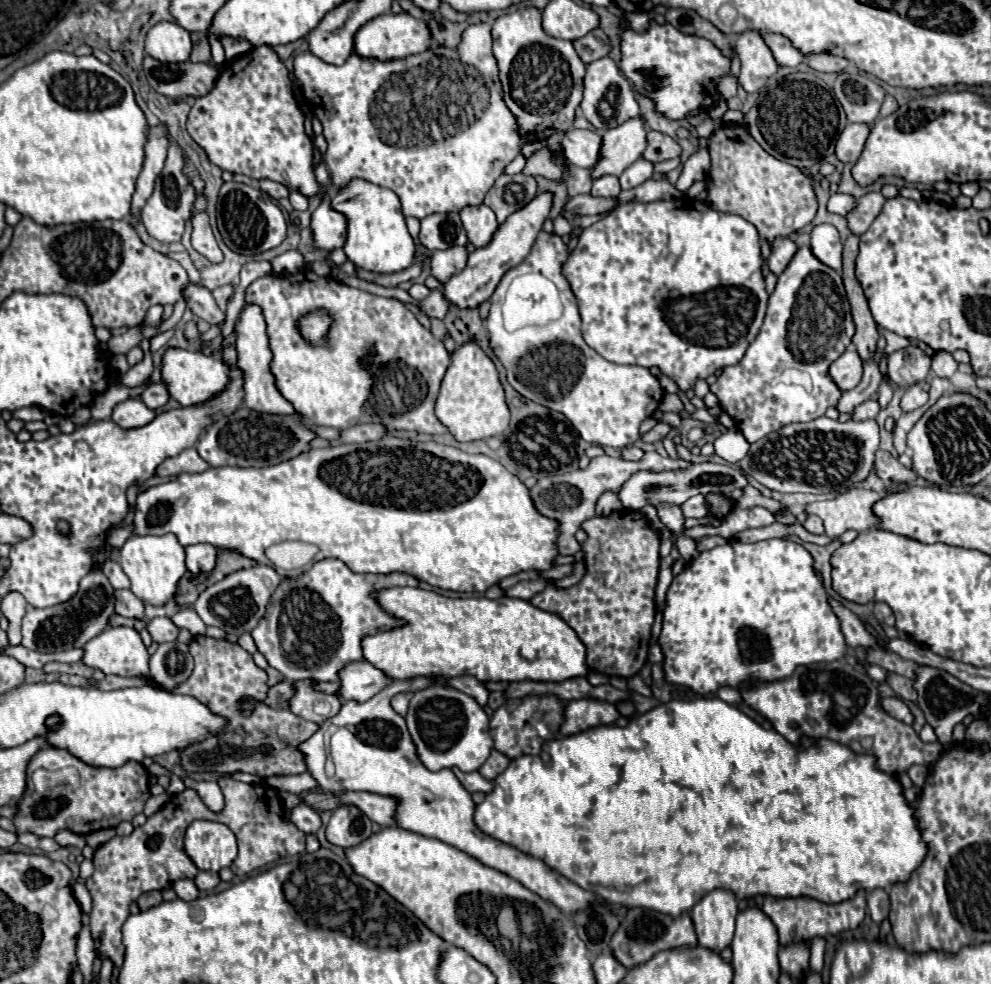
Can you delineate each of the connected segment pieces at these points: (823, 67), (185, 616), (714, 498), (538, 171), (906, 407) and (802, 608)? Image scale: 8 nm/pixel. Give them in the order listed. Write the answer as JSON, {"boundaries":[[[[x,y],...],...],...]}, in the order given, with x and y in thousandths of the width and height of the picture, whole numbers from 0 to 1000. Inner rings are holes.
{"boundaries":[[[[819,54],[819,56],[813,56],[811,62],[821,72],[827,72],[827,74],[848,74],[856,66],[856,62],[852,58],[844,58],[844,56],[836,56],[836,54]]],[[[194,617],[182,619],[182,621],[176,623],[172,629],[174,629],[174,633],[178,633],[178,637],[186,637],[186,639],[190,639],[194,645],[206,645],[206,643],[208,643],[208,635],[204,633],[204,629],[200,627],[200,623],[198,623]]],[[[716,501],[716,503],[712,503],[712,513],[714,513],[714,519],[718,521],[718,523],[723,523],[725,527],[729,527],[729,525],[733,525],[735,521],[737,521],[737,517],[739,517],[739,509],[737,507],[733,507],[731,503],[720,503],[720,501]]],[[[547,151],[547,153],[539,155],[531,164],[531,170],[529,170],[527,176],[537,178],[537,180],[545,178],[545,180],[555,182],[555,184],[569,184],[567,182],[567,172],[561,166],[557,166],[557,153],[553,153],[553,151]]],[[[920,391],[912,399],[908,414],[910,414],[910,418],[922,418],[922,416],[934,412],[934,408],[936,408],[936,399],[928,391]]],[[[737,548],[696,570],[674,599],[664,653],[670,664],[672,690],[680,696],[696,698],[706,706],[720,704],[731,696],[745,698],[755,690],[793,690],[805,676],[844,672],[856,662],[848,633],[836,615],[834,599],[821,584],[817,562],[795,548],[765,552]]]]}

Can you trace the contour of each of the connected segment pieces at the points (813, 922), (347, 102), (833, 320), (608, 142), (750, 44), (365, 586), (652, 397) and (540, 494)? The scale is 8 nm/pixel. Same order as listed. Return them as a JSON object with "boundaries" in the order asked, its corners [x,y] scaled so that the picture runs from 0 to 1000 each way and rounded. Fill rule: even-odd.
{"boundaries":[[[[868,905],[862,914],[856,914],[844,920],[834,920],[815,912],[803,912],[803,914],[773,912],[769,926],[779,934],[779,938],[785,944],[787,960],[793,962],[799,958],[813,958],[823,952],[836,952],[836,950],[846,950],[850,946],[864,944],[874,930],[874,910],[872,905]]],[[[494,23],[472,25],[460,50],[436,44],[432,52],[424,56],[396,62],[353,56],[347,66],[331,66],[313,52],[297,58],[297,78],[305,99],[319,105],[315,115],[325,125],[325,135],[331,143],[327,164],[333,184],[341,194],[355,182],[369,182],[396,192],[404,200],[408,221],[420,223],[428,223],[436,216],[464,216],[468,210],[488,204],[488,198],[507,178],[509,170],[525,155],[521,121],[507,103],[494,32]],[[444,168],[450,170],[448,176],[442,174]]],[[[815,249],[805,251],[777,300],[767,338],[757,349],[747,369],[731,373],[716,397],[725,403],[729,418],[745,430],[745,436],[755,450],[761,450],[795,430],[819,428],[831,422],[836,414],[844,412],[850,401],[836,383],[836,373],[854,357],[860,340],[862,328],[850,294],[850,282],[829,269]],[[795,373],[807,375],[815,387],[811,387],[811,391],[787,389],[791,385],[783,383]]],[[[640,119],[630,123],[626,129],[607,135],[607,155],[603,168],[597,172],[597,180],[626,178],[634,168],[648,160],[654,143],[652,121]]],[[[751,32],[745,36],[741,50],[749,62],[749,72],[747,72],[747,86],[755,92],[761,95],[771,84],[783,74],[785,64],[775,52],[775,46],[771,44],[771,38],[767,32]]],[[[341,568],[319,570],[299,588],[287,588],[276,601],[268,625],[254,641],[260,662],[289,692],[317,690],[343,692],[341,684],[357,672],[367,672],[363,649],[379,641],[408,637],[406,629],[392,625],[377,609],[379,601],[394,597],[422,597],[416,584],[361,584]]],[[[545,235],[535,259],[519,273],[515,273],[503,288],[498,300],[494,302],[494,320],[490,324],[490,334],[494,338],[494,353],[498,361],[511,375],[513,389],[531,405],[539,410],[549,410],[557,418],[565,418],[583,438],[583,442],[605,454],[630,456],[646,446],[646,432],[650,426],[658,424],[664,416],[670,395],[664,385],[644,371],[622,371],[605,363],[599,355],[591,351],[585,338],[585,320],[581,304],[577,300],[575,288],[567,279],[567,269],[573,263],[573,251],[559,237]],[[529,277],[545,277],[553,282],[565,296],[569,308],[567,324],[553,328],[549,332],[529,332],[513,338],[507,328],[507,306],[515,286]]],[[[662,458],[650,460],[650,464],[646,468],[630,468],[630,466],[620,466],[620,464],[601,464],[595,468],[595,473],[587,479],[575,479],[569,483],[551,483],[545,485],[541,489],[541,493],[535,497],[535,505],[537,511],[541,515],[541,519],[545,519],[545,523],[553,525],[553,527],[561,527],[563,529],[563,564],[581,564],[585,558],[585,552],[579,548],[581,540],[585,538],[585,532],[595,527],[599,523],[599,513],[601,507],[609,501],[609,499],[624,499],[628,495],[628,491],[642,479],[646,477],[654,477],[654,479],[676,479],[676,477],[690,477],[694,475],[692,468],[688,466],[676,466],[676,464],[666,464]]]]}

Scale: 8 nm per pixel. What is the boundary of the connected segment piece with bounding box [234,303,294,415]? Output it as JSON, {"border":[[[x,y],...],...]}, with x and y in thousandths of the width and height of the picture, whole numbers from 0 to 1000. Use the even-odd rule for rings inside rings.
{"border":[[[248,308],[246,314],[240,320],[238,332],[238,359],[240,359],[240,369],[238,373],[244,377],[246,383],[246,412],[264,418],[264,420],[276,420],[276,422],[293,422],[297,420],[295,410],[291,410],[281,393],[279,393],[279,383],[274,381],[272,369],[274,369],[274,357],[270,351],[270,338],[268,338],[268,326],[258,308]]]}

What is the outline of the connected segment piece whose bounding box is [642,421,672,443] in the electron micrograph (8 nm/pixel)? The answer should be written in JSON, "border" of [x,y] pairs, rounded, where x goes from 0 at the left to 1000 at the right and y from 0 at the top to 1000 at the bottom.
{"border":[[[664,428],[664,432],[658,436],[658,438],[654,438],[652,442],[648,442],[648,446],[650,448],[654,448],[654,450],[660,450],[660,448],[668,448],[674,440],[676,440],[676,432],[674,430],[670,430],[670,428]]]}

